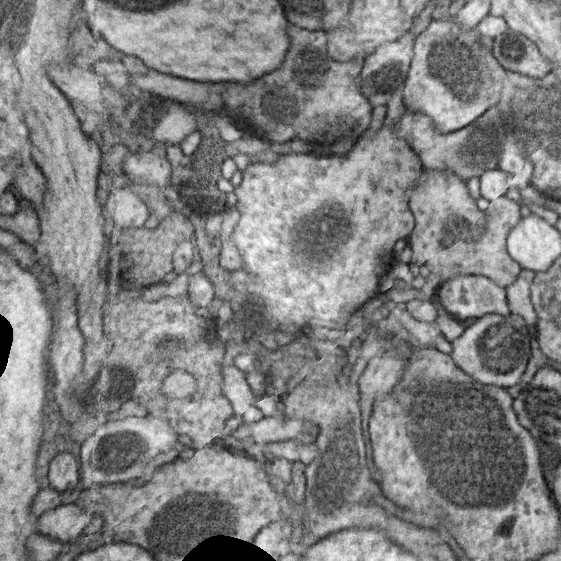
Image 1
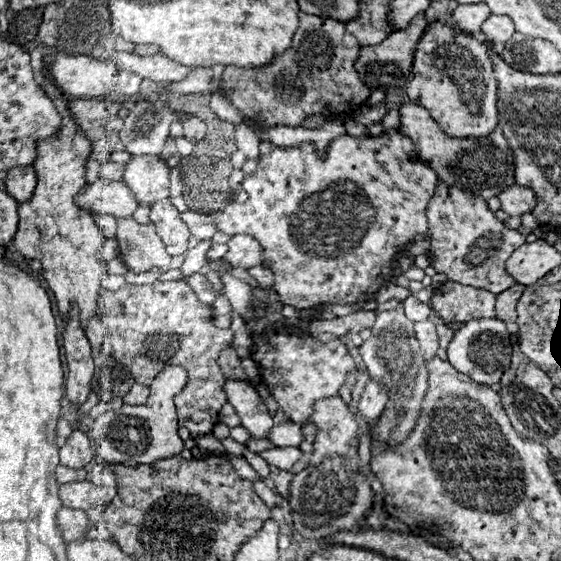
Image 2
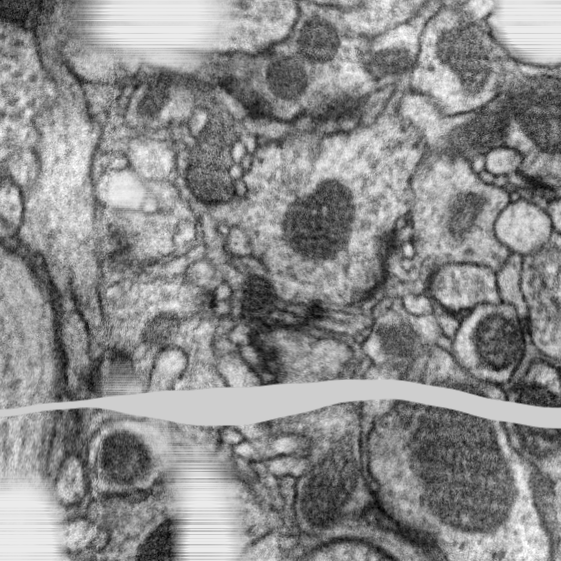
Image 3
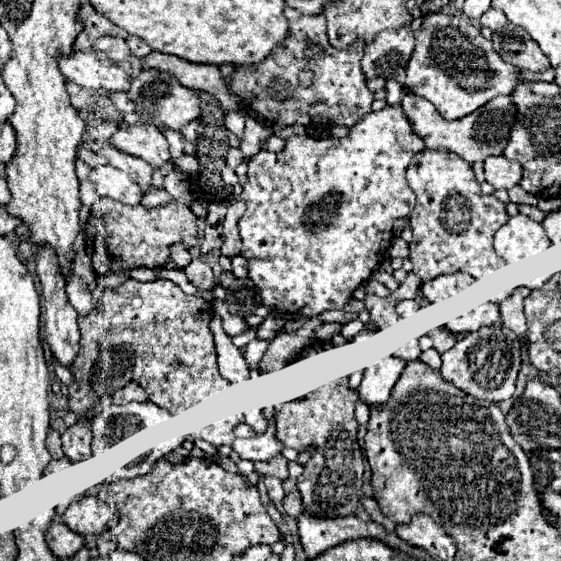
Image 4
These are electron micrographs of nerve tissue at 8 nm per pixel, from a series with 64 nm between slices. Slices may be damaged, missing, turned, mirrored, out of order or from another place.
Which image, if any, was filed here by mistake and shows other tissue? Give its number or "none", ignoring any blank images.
none

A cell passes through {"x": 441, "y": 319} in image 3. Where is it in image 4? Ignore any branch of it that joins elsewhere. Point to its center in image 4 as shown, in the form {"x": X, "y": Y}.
{"x": 442, "y": 340}

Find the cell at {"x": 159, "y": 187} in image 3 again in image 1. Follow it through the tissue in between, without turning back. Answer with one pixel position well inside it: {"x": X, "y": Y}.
{"x": 157, "y": 203}

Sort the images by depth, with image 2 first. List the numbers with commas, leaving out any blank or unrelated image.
2, 3, 1, 4

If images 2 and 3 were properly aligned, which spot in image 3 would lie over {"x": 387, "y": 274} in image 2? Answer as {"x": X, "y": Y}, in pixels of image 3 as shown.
{"x": 377, "y": 271}

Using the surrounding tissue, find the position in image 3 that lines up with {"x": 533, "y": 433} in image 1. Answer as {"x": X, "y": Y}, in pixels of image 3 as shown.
{"x": 524, "y": 455}

